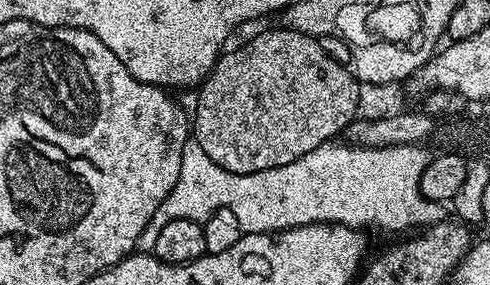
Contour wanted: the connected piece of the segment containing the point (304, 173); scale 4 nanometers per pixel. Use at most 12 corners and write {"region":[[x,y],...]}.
{"region":[[330,141],[240,175],[183,145],[163,225],[220,207],[246,235],[311,223],[428,229],[421,145]]}

